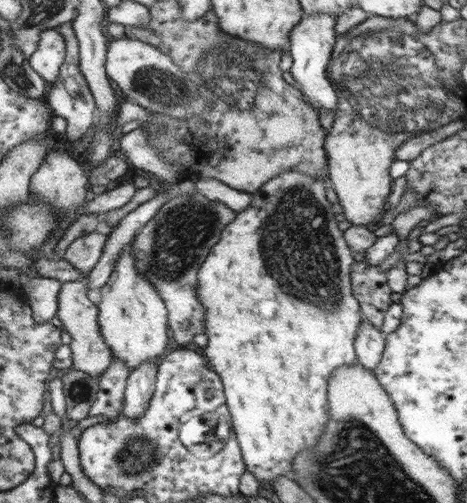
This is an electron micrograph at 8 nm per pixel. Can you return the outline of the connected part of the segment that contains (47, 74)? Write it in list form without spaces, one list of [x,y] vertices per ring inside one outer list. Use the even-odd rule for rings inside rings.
[[[45,29],[40,34],[37,46],[30,56],[30,67],[47,84],[53,84],[59,78],[59,69],[66,57],[65,39],[59,31]]]

